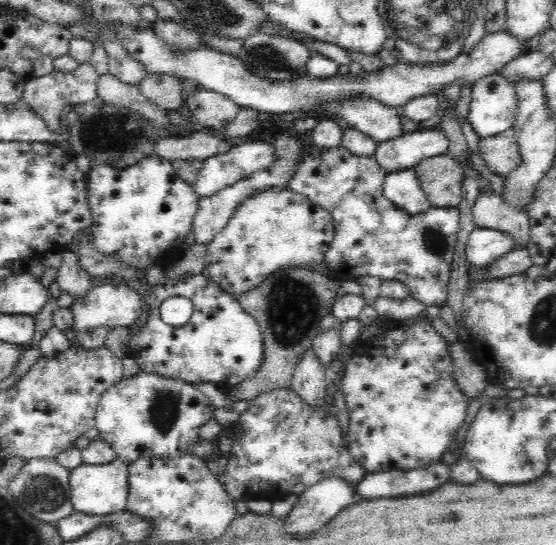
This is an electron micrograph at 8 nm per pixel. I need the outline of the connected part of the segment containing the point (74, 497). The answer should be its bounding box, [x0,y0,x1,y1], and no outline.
[70,459,128,517]

